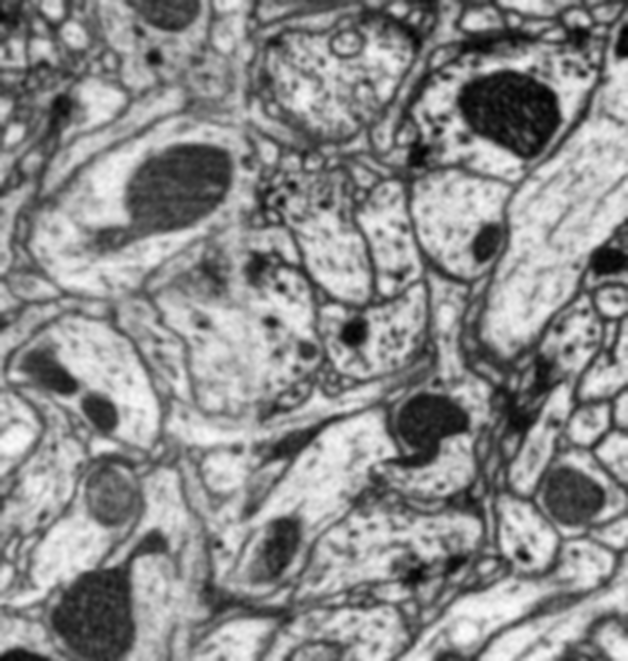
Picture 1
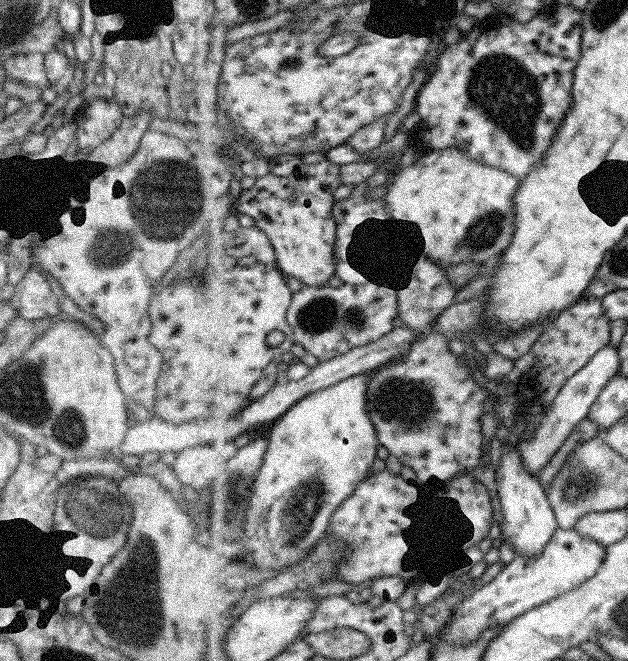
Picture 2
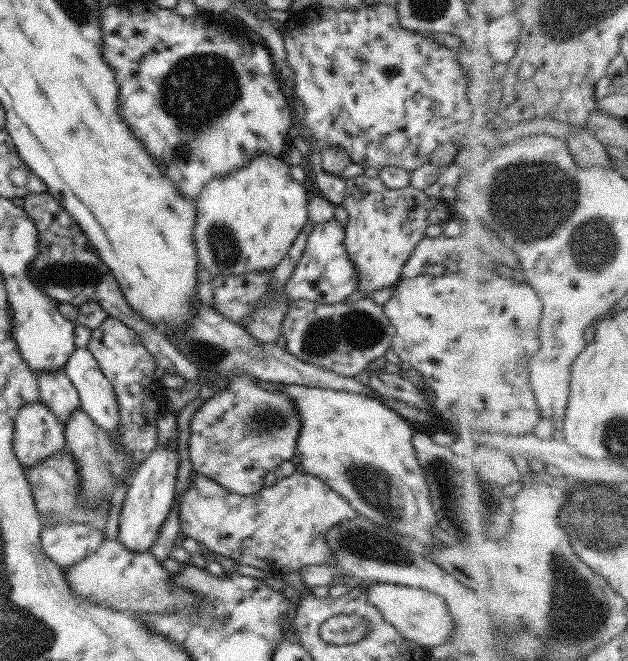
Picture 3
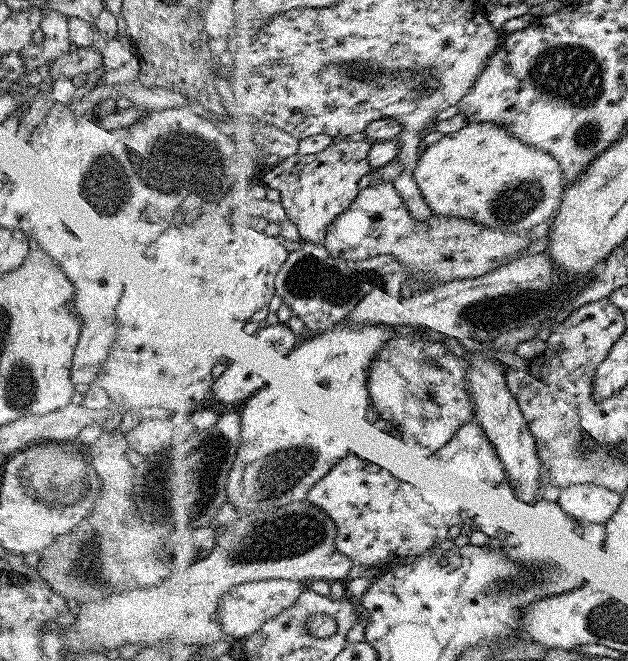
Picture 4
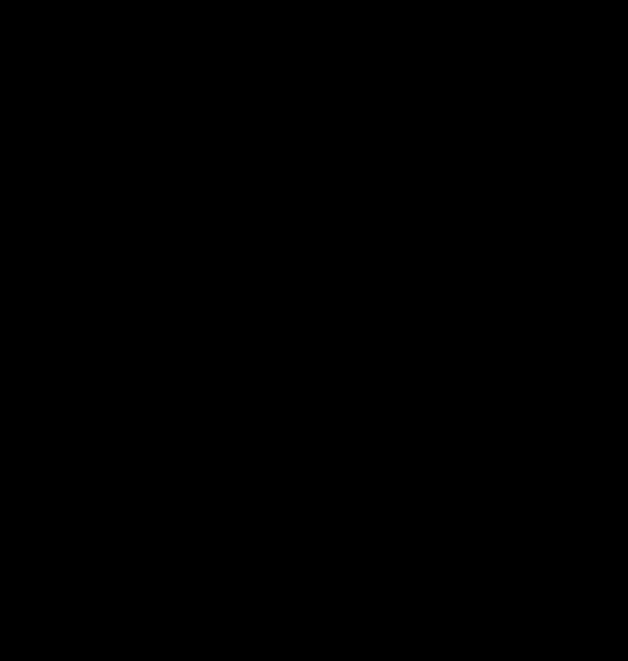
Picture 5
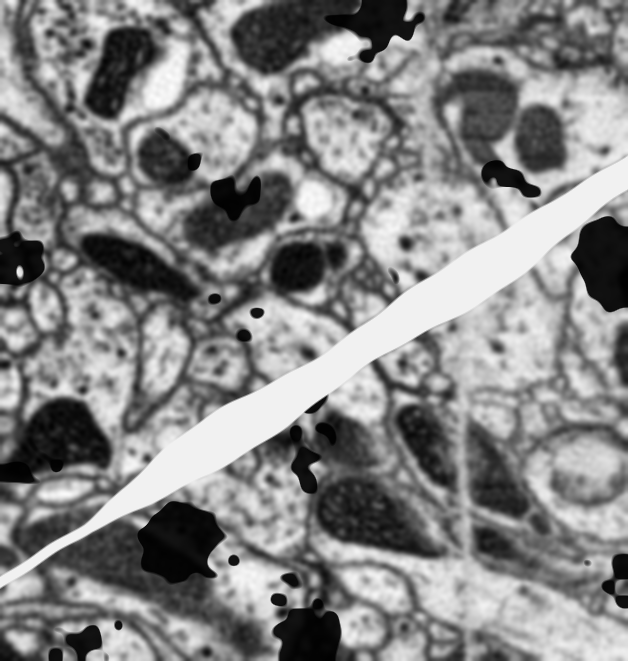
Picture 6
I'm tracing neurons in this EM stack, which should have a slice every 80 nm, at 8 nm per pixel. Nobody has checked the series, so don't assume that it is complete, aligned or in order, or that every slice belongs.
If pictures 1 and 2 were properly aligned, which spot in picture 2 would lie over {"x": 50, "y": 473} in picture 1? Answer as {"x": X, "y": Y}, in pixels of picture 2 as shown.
{"x": 26, "y": 500}

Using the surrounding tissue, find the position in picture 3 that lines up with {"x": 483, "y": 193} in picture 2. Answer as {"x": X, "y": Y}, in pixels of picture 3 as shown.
{"x": 231, "y": 213}

